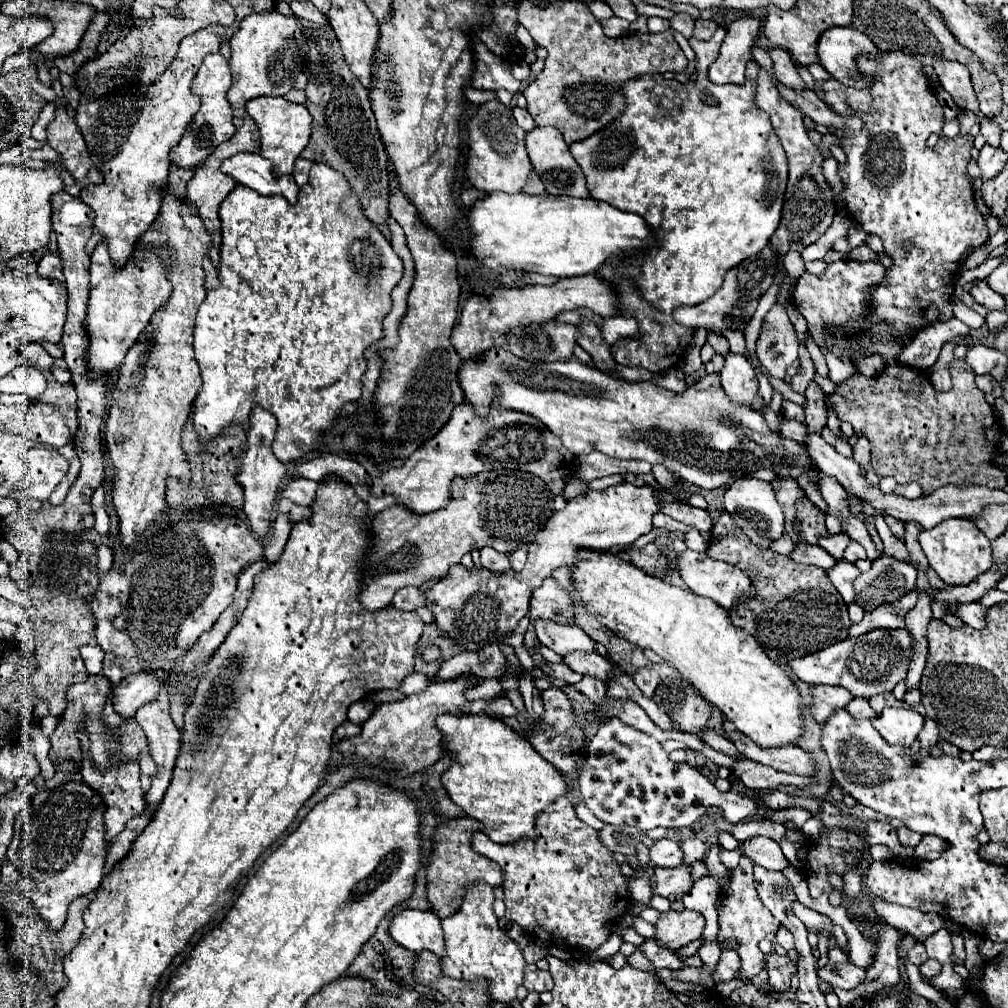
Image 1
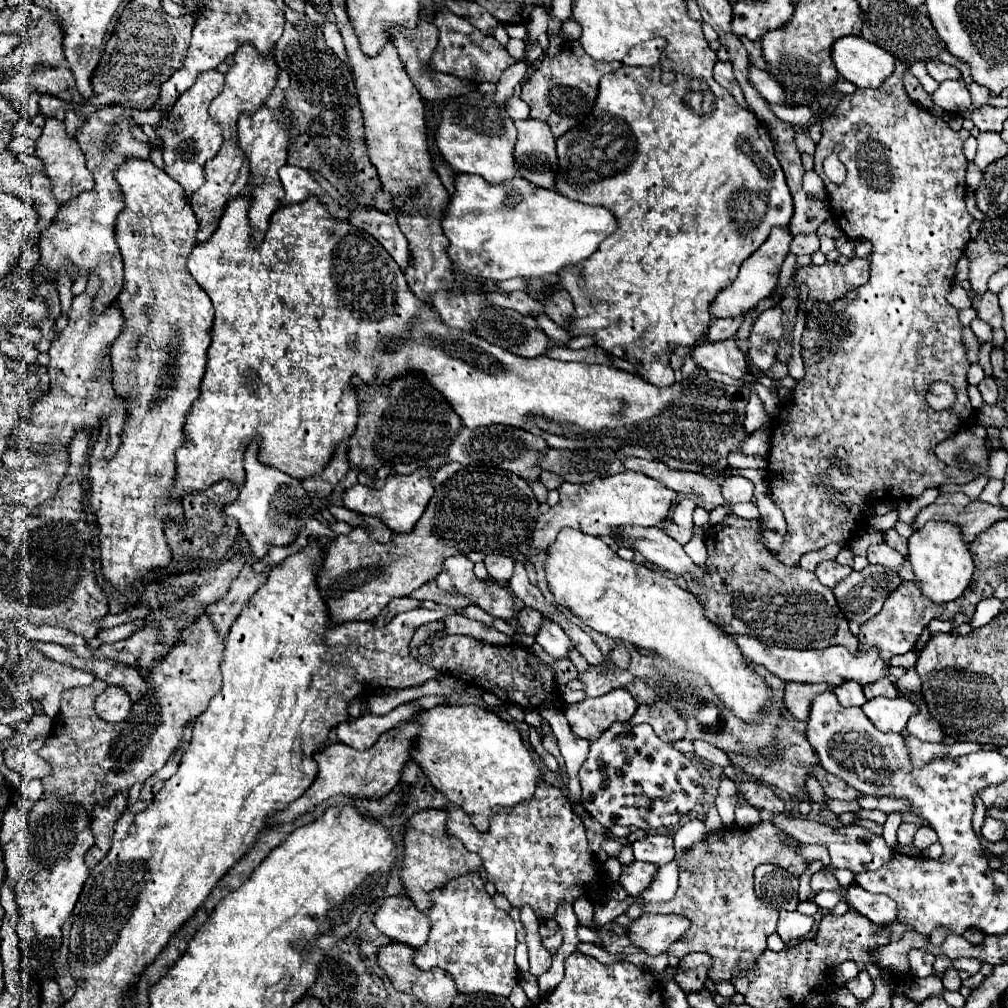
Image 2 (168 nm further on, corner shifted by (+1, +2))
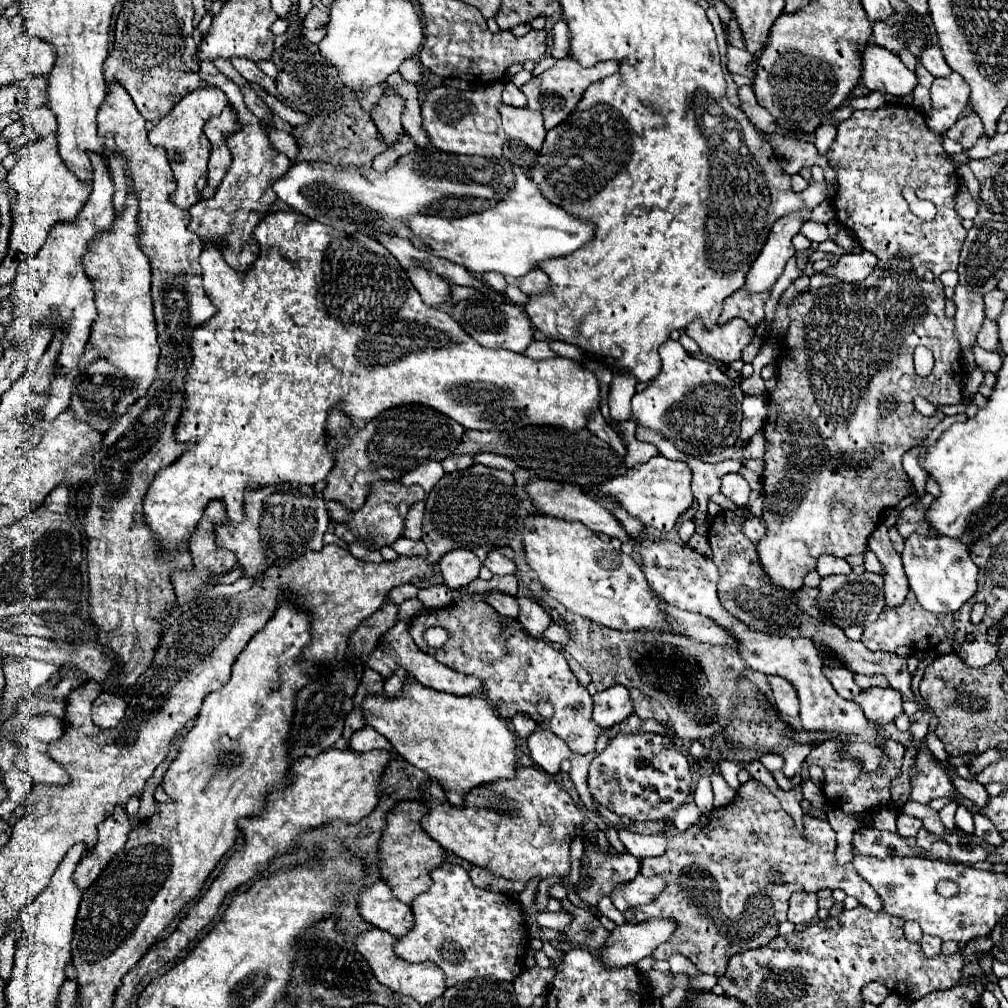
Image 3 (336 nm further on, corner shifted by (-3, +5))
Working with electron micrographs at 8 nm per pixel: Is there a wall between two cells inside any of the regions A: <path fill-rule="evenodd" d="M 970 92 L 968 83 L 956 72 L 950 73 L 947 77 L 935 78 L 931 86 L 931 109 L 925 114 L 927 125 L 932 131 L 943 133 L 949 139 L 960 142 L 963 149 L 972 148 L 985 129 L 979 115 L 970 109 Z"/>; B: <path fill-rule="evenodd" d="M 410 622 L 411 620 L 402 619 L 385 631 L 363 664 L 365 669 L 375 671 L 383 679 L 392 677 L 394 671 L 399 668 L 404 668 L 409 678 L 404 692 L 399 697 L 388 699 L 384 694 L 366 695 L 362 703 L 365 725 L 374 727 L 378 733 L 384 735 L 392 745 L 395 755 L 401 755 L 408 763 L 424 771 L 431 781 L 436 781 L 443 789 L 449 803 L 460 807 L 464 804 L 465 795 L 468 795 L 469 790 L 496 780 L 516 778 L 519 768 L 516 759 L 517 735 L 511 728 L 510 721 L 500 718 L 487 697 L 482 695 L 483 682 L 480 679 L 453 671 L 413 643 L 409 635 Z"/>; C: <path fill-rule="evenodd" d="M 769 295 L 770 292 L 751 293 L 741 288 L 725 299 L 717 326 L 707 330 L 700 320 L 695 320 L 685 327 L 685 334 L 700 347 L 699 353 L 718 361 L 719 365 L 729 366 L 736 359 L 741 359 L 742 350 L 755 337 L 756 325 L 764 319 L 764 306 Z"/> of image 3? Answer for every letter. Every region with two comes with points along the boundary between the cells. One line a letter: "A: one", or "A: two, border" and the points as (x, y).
A: two, border (969, 109), (945, 131), (945, 134)
B: two, border (409, 679), (415, 679), (425, 686), (451, 694), (481, 695)
C: two, border (717, 326), (723, 325), (730, 318), (738, 317), (754, 328)

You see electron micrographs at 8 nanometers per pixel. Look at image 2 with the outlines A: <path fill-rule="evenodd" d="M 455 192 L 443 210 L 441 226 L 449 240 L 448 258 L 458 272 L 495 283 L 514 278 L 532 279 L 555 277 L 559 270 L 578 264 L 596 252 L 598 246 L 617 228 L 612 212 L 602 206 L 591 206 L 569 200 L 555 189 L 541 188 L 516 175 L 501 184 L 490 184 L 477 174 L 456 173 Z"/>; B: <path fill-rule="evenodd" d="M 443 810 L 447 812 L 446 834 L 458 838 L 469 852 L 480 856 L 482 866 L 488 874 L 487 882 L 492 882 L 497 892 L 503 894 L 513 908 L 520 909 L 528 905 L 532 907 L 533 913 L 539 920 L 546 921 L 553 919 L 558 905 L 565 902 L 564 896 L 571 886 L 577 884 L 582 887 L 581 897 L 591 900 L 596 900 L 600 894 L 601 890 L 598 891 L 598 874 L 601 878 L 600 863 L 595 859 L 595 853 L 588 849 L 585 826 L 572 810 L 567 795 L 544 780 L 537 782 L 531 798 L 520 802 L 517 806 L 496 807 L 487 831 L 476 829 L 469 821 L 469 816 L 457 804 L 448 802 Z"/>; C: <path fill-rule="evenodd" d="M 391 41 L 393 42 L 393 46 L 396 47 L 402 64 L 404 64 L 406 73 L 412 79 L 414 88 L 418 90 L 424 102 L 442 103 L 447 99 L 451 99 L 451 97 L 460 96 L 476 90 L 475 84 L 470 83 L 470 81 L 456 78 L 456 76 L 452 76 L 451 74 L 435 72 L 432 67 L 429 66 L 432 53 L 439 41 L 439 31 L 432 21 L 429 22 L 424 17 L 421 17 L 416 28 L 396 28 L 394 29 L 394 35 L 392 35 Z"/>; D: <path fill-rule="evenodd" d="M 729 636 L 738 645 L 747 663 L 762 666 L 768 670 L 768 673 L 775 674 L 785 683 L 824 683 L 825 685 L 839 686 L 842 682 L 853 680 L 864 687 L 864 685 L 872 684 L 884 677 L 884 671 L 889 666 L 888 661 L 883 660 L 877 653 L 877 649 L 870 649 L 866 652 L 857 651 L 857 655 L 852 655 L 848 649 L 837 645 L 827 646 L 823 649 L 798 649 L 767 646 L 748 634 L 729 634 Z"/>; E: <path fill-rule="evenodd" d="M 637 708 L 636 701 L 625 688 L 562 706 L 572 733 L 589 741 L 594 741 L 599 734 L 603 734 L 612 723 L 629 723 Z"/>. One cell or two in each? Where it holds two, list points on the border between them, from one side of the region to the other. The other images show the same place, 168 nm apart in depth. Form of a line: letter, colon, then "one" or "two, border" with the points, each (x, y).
A: one
B: one
C: one
D: one
E: one

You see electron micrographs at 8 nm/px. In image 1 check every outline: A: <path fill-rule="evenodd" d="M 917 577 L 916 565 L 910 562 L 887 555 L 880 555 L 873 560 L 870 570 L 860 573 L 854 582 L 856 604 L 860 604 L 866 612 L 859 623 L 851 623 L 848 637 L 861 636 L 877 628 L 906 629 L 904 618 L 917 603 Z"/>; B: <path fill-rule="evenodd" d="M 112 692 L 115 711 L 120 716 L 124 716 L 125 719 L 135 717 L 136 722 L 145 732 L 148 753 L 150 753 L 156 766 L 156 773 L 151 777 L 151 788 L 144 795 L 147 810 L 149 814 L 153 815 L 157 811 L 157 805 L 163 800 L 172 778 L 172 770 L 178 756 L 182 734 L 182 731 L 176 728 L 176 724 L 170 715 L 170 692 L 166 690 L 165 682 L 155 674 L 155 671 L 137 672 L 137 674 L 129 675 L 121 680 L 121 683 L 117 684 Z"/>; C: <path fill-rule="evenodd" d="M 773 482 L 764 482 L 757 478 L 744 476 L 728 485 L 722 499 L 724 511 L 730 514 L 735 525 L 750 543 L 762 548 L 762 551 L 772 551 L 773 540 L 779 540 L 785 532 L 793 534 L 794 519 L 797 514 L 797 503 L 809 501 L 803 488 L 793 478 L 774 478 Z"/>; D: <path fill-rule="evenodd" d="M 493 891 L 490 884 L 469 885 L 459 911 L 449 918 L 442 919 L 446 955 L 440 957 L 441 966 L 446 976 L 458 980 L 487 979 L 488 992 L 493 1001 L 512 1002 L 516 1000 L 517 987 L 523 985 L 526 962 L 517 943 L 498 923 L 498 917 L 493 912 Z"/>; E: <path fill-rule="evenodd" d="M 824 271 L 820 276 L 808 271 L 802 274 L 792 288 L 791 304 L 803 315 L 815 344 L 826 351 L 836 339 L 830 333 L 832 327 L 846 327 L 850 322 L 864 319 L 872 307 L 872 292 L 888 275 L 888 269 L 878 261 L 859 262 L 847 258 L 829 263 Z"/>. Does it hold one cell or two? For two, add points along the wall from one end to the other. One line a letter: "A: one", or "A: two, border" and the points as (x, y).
A: two, border (915, 589), (913, 588), (908, 591), (899, 599), (884, 602), (866, 611)
B: two, border (164, 686), (159, 690), (158, 696), (152, 702), (144, 703), (136, 710), (135, 716)
C: two, border (770, 482), (777, 500), (783, 508), (786, 531)
D: one
E: one

